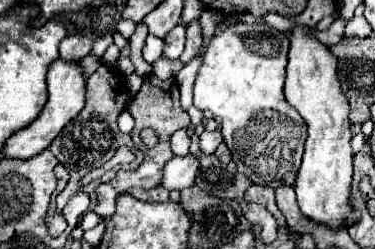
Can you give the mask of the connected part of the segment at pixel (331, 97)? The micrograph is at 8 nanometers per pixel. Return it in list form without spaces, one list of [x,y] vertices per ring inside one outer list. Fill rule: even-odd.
[[[298,26],[298,28],[292,30],[284,96],[286,96],[288,104],[298,110],[298,114],[304,118],[304,122],[308,126],[308,140],[306,140],[304,160],[302,160],[294,190],[296,190],[298,206],[300,206],[302,214],[306,218],[318,222],[318,224],[324,224],[330,230],[350,228],[358,220],[356,214],[354,214],[354,208],[352,208],[352,194],[350,194],[350,186],[352,186],[352,156],[354,156],[352,148],[350,148],[350,140],[352,140],[354,134],[350,130],[348,104],[346,104],[346,96],[342,96],[342,88],[340,88],[340,80],[336,76],[336,70],[338,70],[338,60],[334,60],[334,56],[330,56],[330,50],[312,36],[310,28]]]

